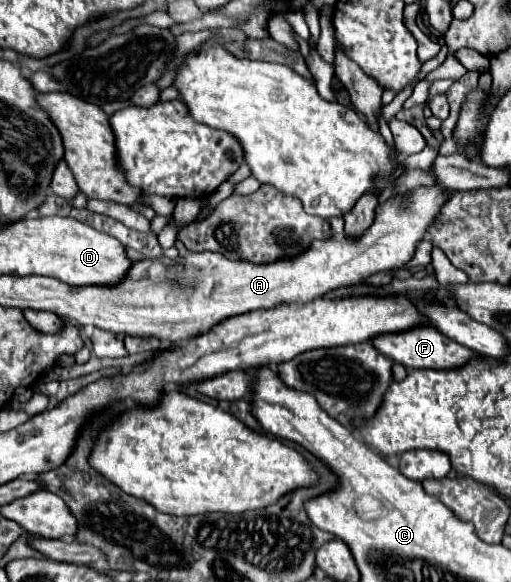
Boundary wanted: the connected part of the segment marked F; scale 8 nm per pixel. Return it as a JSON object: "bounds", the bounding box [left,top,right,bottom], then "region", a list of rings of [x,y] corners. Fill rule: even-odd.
{"bounds":[371,325,477,369],"region":[[[419,325],[409,331],[389,333],[389,335],[377,335],[377,339],[371,341],[377,351],[381,351],[385,357],[389,357],[395,363],[401,363],[409,369],[451,369],[461,367],[469,361],[469,357],[475,357],[477,353],[471,349],[465,349],[463,345],[451,341],[441,331],[437,331],[433,325]]]}

